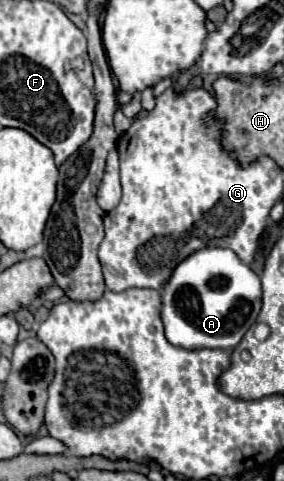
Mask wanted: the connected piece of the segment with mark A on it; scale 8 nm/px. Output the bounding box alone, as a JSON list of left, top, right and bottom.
[163,248,261,350]

